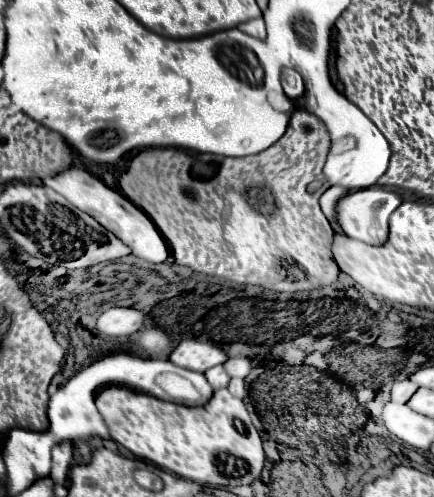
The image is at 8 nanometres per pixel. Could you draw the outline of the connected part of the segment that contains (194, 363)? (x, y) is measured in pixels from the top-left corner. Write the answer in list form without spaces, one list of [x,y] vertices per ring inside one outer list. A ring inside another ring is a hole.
[[[182,339],[170,353],[169,363],[174,363],[178,367],[190,369],[190,371],[206,371],[214,365],[224,363],[228,357],[219,348],[219,345],[210,343],[208,340],[198,341],[198,339]]]

